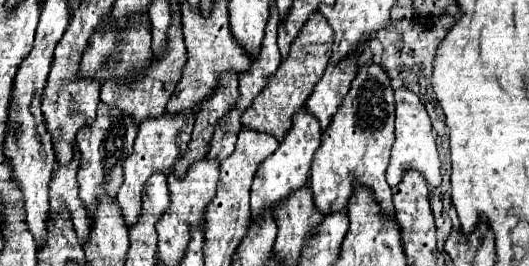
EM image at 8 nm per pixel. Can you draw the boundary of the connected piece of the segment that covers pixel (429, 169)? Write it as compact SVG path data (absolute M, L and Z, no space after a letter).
M399 87L399 89L395 89L395 109L397 109L395 143L391 147L391 161L387 167L387 183L393 187L401 181L405 171L417 169L419 173L423 173L423 177L427 179L429 185L433 185L433 187L441 185L441 171L439 171L441 163L439 163L439 153L437 153L435 137L431 133L431 121L425 111L425 105L413 91L409 91L407 87Z

